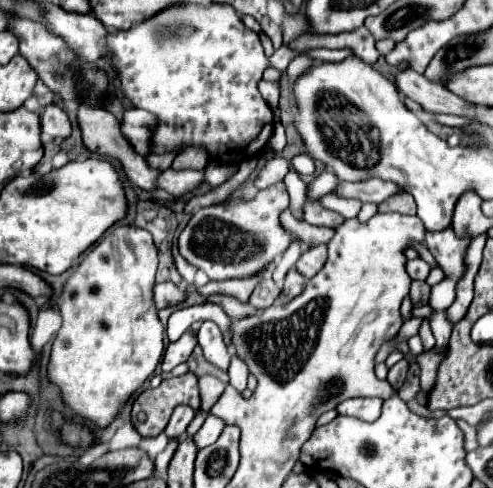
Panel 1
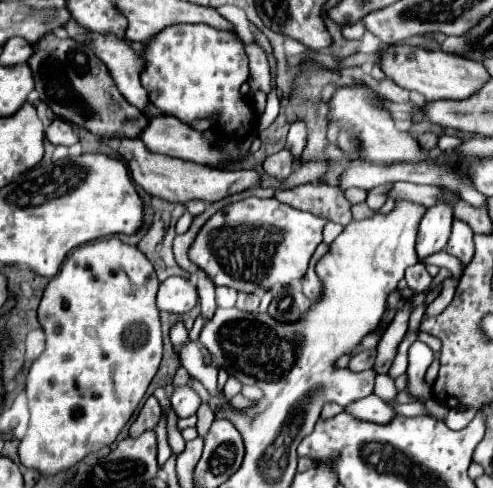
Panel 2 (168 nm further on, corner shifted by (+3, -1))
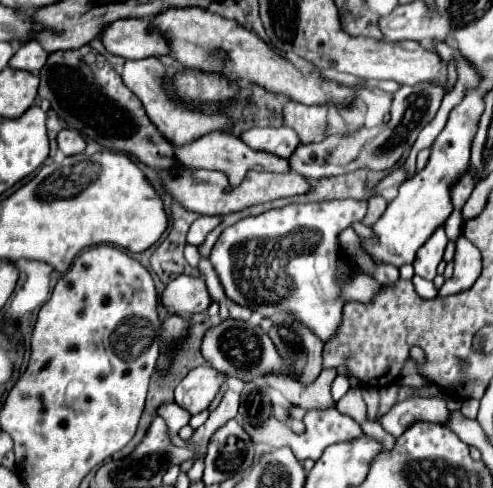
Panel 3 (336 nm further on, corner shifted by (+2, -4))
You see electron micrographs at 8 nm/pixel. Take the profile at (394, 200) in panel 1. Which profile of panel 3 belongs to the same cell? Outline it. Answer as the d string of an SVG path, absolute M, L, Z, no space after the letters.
M375 195L375 197L371 197L371 199L367 201L367 205L369 205L369 209L367 209L367 215L365 215L363 223L371 227L371 225L383 215L383 211L387 209L387 201L385 201L381 195Z

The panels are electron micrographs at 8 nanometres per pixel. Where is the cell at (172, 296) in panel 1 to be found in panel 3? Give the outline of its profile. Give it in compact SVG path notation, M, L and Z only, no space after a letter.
M179 275L161 293L161 303L169 313L191 315L203 313L209 307L211 297L207 293L205 283L199 277Z

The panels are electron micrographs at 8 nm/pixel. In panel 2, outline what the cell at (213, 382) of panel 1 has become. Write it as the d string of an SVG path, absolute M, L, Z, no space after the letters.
M202 404L202 406L198 408L196 416L198 416L198 424L196 424L198 436L200 436L200 438L204 438L204 436L206 436L206 432L210 430L212 422L214 422L214 414L212 414L212 410L210 410L210 406L208 406L208 404Z

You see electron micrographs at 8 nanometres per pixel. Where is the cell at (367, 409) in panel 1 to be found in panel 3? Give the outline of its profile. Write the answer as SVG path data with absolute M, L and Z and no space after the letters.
M411 395L405 401L397 403L387 411L385 415L379 417L379 423L387 433L393 437L401 435L411 423L415 421L433 421L433 423L443 423L445 415L449 415L449 409L445 405L445 399L441 397L419 397Z

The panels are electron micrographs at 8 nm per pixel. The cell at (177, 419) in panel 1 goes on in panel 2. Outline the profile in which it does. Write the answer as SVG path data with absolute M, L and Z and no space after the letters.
M190 384L174 386L170 402L180 418L188 418L188 416L196 414L196 410L200 406L200 396L194 392L194 388Z

